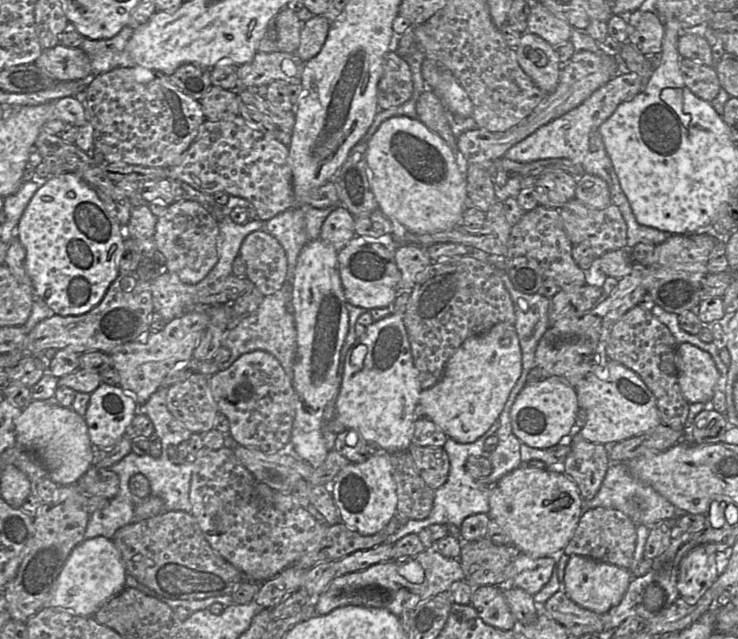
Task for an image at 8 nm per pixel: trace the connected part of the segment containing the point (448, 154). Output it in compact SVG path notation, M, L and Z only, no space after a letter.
M395 116L383 121L368 141L367 165L378 209L410 232L424 234L452 229L461 223L465 209L470 206L467 180L461 174L450 146L417 118Z

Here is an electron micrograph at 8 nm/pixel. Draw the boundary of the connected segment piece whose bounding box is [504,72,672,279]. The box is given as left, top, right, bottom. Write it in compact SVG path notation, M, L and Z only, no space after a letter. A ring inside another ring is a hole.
M626 72L616 75L604 86L593 92L593 94L579 106L563 116L539 127L531 135L513 145L504 155L504 157L510 160L521 163L550 158L566 158L576 164L581 165L586 173L596 175L607 183L611 201L619 208L627 224L628 247L605 252L601 256L596 257L596 259L598 260L598 267L603 273L606 274L606 276L615 277L618 279L629 275L634 268L635 263L630 255L631 248L641 242L651 242L658 245L672 235L669 232L644 226L637 222L630 203L621 188L612 162L606 152L603 138L600 133L601 124L614 113L617 107L621 103L631 100L644 89L643 79L638 74Z

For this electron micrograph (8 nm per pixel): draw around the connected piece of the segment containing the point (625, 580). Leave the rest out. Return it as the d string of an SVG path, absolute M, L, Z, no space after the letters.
M574 554L565 569L563 590L579 606L603 615L621 602L632 578L629 569Z

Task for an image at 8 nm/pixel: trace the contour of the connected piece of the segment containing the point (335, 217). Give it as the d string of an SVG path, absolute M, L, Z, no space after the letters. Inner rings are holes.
M342 205L334 207L332 212L324 220L320 239L330 243L339 251L355 237L355 217Z

